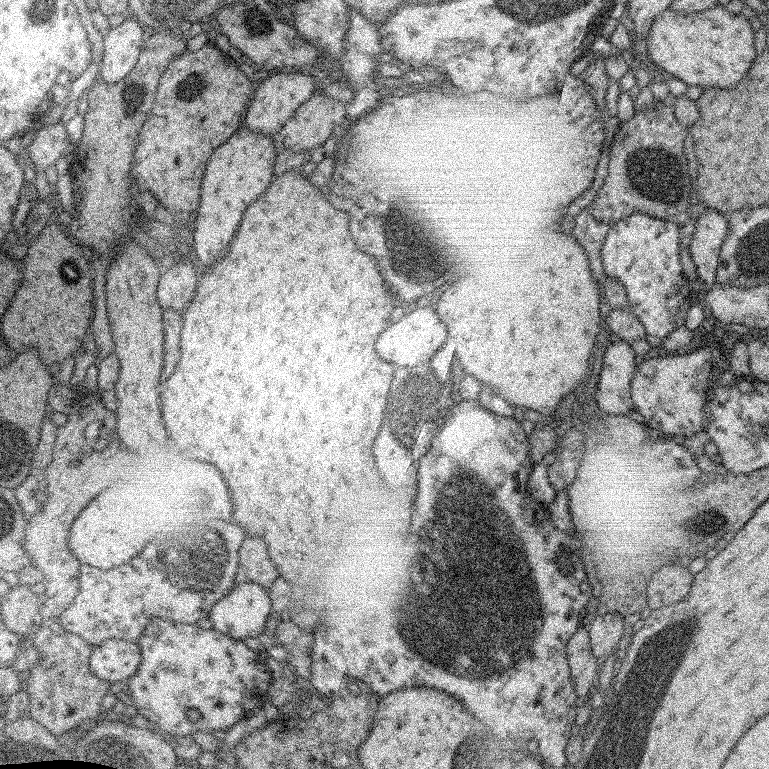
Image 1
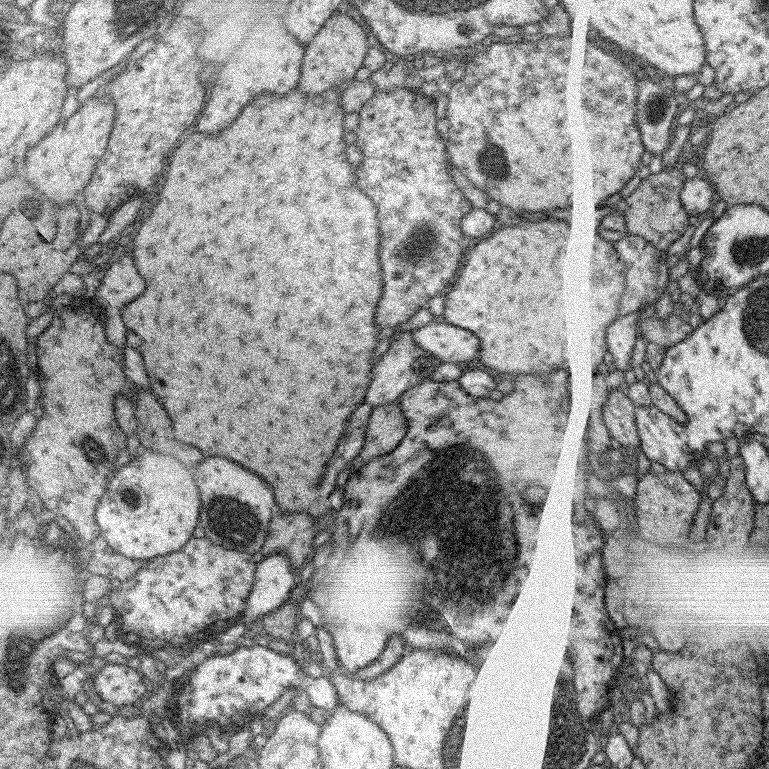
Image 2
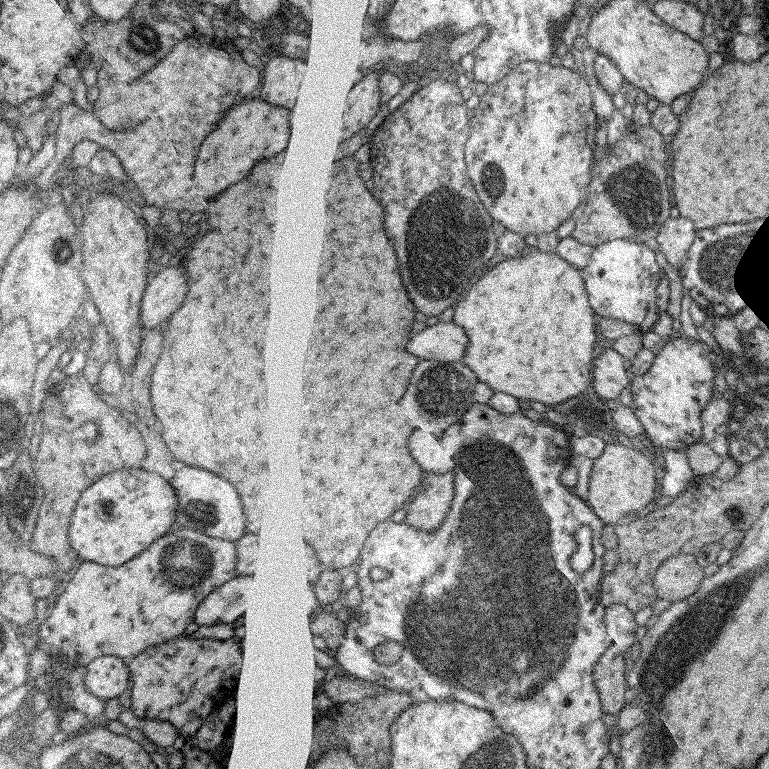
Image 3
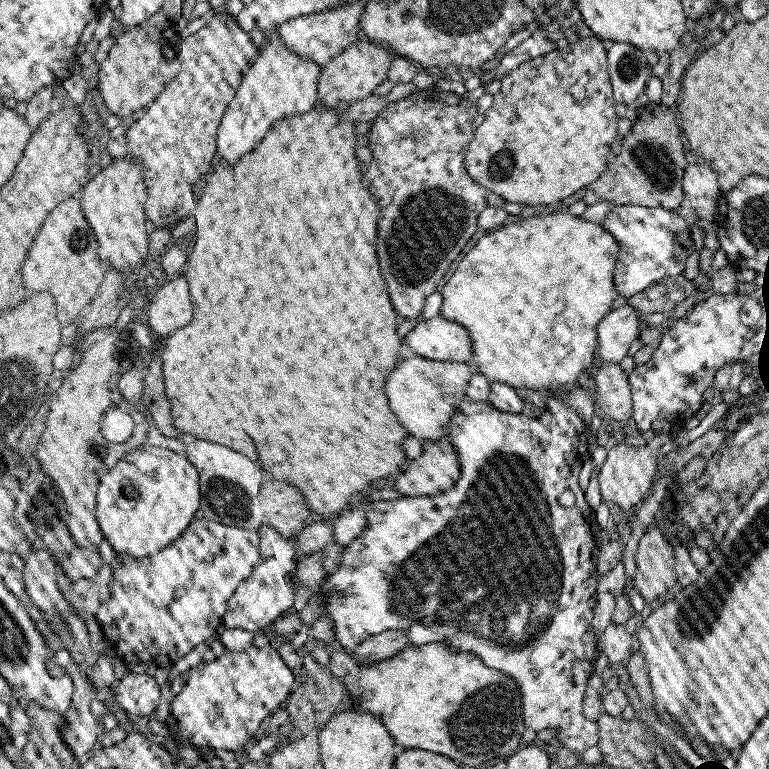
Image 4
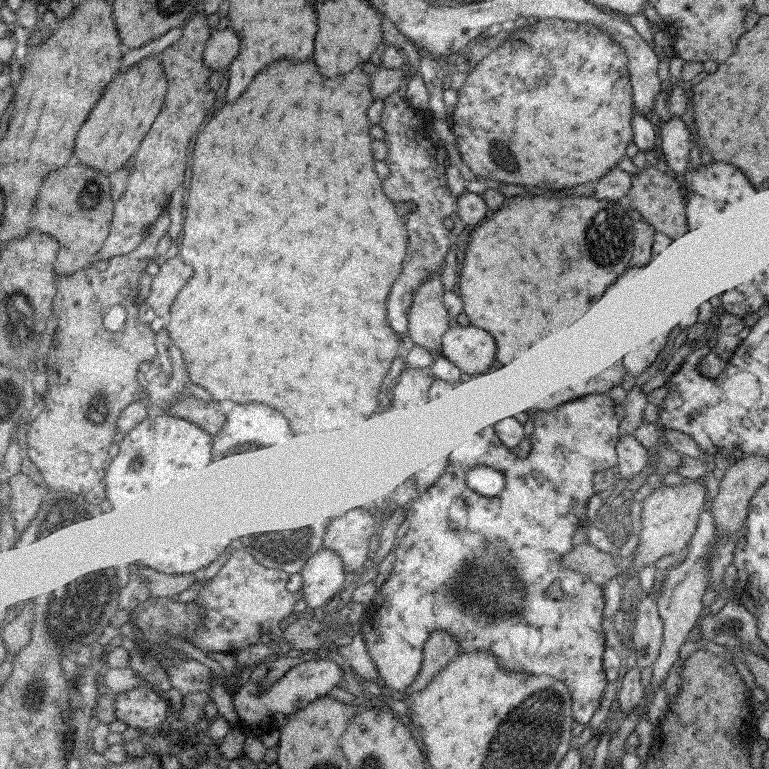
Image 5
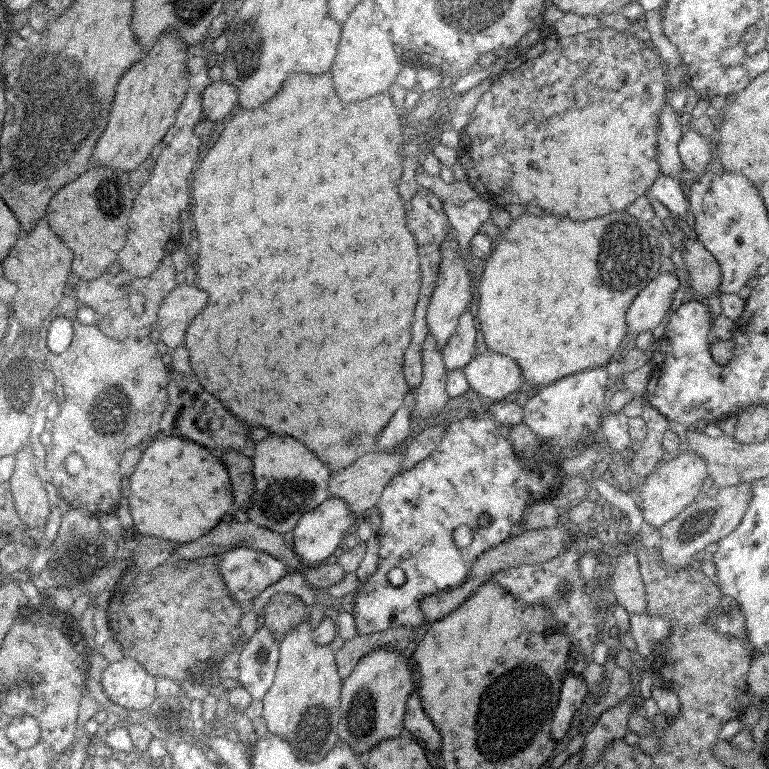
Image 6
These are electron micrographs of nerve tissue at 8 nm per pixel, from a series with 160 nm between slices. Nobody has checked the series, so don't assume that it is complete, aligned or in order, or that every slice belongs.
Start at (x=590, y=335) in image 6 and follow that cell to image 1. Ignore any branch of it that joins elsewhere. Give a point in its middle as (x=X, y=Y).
(x=530, y=302)

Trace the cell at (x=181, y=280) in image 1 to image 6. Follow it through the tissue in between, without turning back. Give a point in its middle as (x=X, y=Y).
(x=187, y=302)

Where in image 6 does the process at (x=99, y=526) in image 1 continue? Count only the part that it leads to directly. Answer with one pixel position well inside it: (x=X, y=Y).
(x=180, y=492)

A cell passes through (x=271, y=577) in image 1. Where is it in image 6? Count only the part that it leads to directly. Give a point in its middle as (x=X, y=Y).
(x=360, y=485)

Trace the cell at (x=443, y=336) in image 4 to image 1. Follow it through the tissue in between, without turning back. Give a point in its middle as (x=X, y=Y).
(x=414, y=339)

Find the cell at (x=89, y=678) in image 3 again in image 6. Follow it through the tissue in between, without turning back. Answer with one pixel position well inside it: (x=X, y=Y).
(x=128, y=683)

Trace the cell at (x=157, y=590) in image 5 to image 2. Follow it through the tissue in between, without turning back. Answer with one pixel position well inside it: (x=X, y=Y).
(x=119, y=568)

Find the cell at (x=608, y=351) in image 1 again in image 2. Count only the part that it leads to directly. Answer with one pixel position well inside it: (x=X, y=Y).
(x=619, y=338)

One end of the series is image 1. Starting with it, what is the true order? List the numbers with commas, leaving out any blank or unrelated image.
1, 3, 4, 2, 5, 6

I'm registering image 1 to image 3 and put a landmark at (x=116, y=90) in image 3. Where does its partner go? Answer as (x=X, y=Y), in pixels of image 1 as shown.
(x=103, y=104)

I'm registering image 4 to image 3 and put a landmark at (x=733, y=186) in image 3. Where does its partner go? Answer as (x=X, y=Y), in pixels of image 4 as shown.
(x=742, y=146)

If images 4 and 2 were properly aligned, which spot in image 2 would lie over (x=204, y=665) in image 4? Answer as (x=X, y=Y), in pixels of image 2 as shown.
(x=192, y=658)

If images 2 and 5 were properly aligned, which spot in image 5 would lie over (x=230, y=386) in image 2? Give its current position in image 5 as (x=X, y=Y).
(x=266, y=359)

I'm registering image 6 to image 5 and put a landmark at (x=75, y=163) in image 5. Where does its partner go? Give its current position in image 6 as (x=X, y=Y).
(x=81, y=177)

